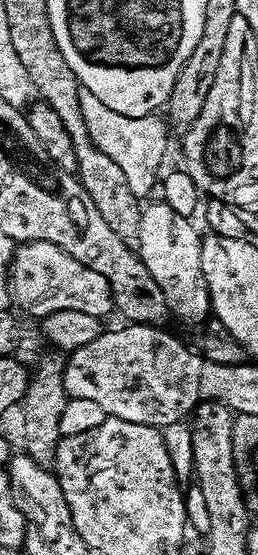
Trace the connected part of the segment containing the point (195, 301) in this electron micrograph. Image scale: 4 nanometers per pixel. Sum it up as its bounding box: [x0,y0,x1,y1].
[138,199,212,323]

